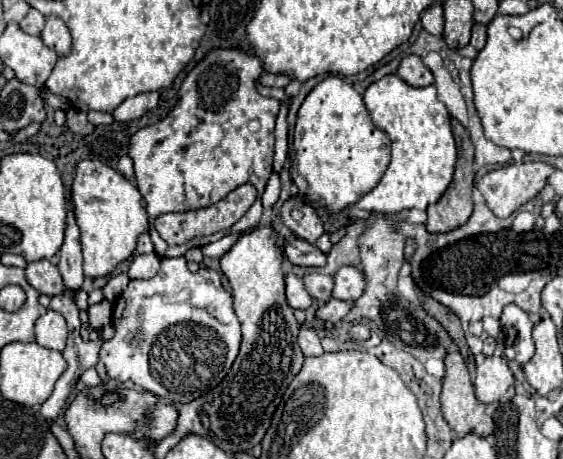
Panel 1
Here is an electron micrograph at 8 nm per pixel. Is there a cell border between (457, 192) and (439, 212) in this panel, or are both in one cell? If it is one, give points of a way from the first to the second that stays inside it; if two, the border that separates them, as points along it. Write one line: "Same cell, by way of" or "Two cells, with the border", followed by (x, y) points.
Same cell, by way of (444, 201)

